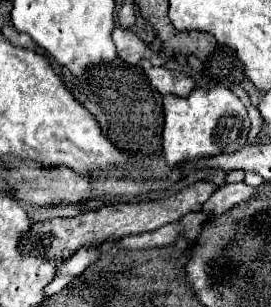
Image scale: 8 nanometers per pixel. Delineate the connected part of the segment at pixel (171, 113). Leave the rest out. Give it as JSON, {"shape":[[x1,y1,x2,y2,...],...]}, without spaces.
{"shape":[[217,85,211,89,193,89,189,97,163,97,165,125,163,125,163,155,169,167,185,161,199,161,223,153,235,153,247,143,249,115,245,105,233,91]]}

